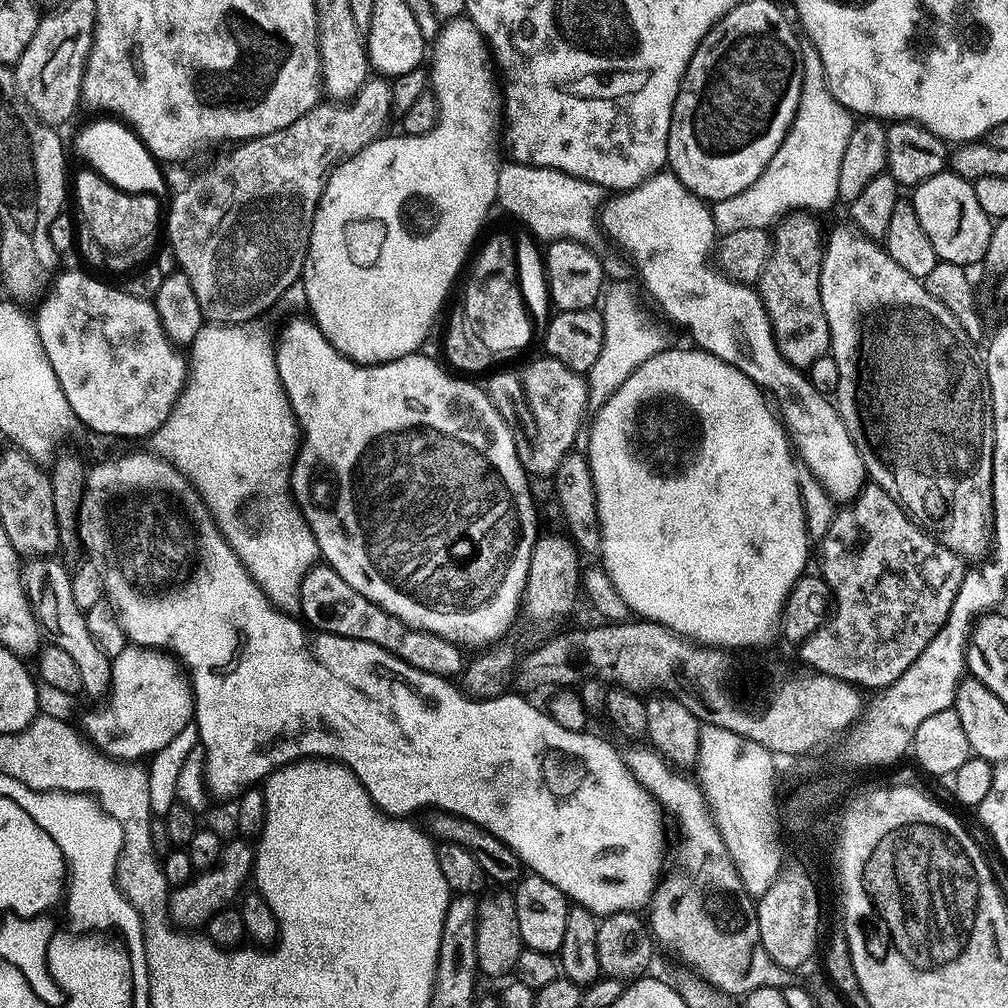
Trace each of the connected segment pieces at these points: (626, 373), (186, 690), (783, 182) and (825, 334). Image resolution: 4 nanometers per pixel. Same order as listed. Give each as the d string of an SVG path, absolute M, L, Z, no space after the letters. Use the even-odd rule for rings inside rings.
M618 284L612 290L610 288L603 297L602 305L600 313L603 318L603 348L599 351L598 361L586 374L588 407L594 412L613 396L614 390L620 387L642 362L656 356L666 346L666 342L658 338L644 323L631 292L624 285Z
M124 647L112 660L112 682L104 702L97 712L85 714L83 731L86 736L88 731L87 739L99 751L117 762L140 762L143 756L151 757L194 720L191 683L181 665L160 650Z
M806 34L800 36L800 49L802 90L798 94L798 106L786 138L782 138L782 146L778 146L766 170L762 170L760 177L750 186L746 186L742 194L717 200L711 205L712 217L721 233L747 228L768 230L789 214L796 214L801 210L817 214L816 212L830 207L832 203L837 203L838 169L842 166L842 153L846 150L846 142L850 142L854 116L837 102L834 94L830 94L828 75L822 66L822 58L814 42Z
M798 214L785 219L775 229L771 261L758 281L758 291L764 309L768 311L778 350L801 370L818 362L818 358L829 355L832 346L830 326L826 322L826 310L822 310L820 293L824 244L819 226L811 219L815 220L811 215Z

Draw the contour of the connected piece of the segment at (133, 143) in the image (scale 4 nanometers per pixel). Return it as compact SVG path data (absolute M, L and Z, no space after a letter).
M114 118L104 119L108 120L96 120L86 125L76 136L76 150L85 159L84 162L124 192L162 195L166 184L159 161L126 124Z

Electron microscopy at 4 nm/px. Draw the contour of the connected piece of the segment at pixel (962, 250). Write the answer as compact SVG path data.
M945 170L915 185L913 192L916 193L911 193L910 199L914 214L918 214L918 222L922 222L922 230L926 230L926 238L930 238L930 246L934 246L937 257L948 264L979 265L986 254L986 246L990 246L993 221L982 211L982 206L978 206L972 181Z

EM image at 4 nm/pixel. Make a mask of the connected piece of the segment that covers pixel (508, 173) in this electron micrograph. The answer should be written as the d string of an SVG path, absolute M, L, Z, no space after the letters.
M504 162L498 174L498 190L496 199L499 207L504 207L516 220L521 220L538 239L543 242L553 240L577 240L580 244L596 246L602 240L602 232L598 227L598 217L606 200L606 189L594 182L586 182L577 176L566 174L553 168L539 168L533 164Z

